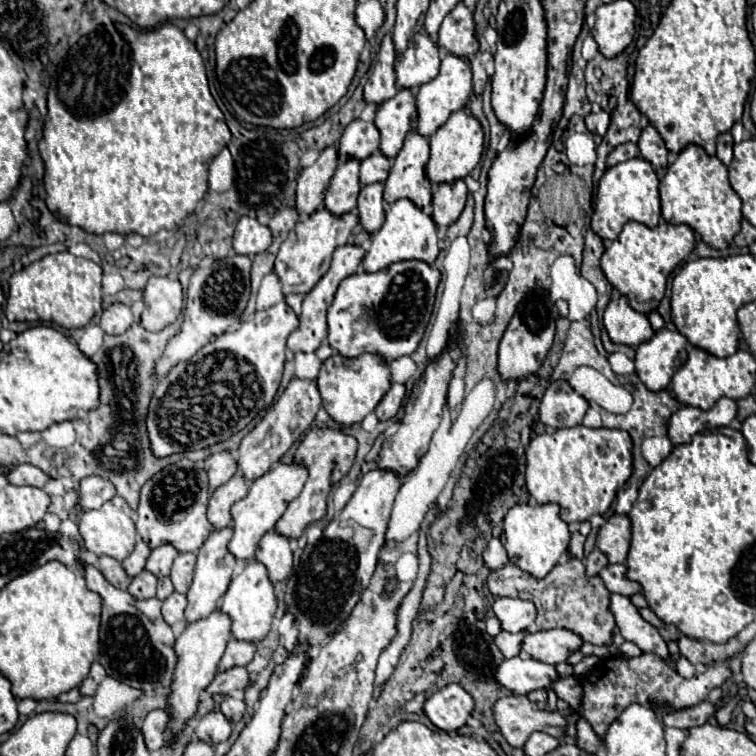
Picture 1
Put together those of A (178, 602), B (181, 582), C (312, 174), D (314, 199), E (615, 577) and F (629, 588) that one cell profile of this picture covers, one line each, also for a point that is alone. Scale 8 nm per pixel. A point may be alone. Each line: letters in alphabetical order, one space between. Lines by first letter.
A
B
C D
E F

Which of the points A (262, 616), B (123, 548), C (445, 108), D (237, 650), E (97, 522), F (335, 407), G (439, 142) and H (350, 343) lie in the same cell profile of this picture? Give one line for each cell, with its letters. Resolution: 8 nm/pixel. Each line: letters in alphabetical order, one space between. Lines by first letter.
A
B E
C
D
F
G
H

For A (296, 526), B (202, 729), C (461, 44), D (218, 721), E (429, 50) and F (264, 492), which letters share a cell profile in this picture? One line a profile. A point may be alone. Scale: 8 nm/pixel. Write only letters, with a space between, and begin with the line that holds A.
A
B D
C
E
F

